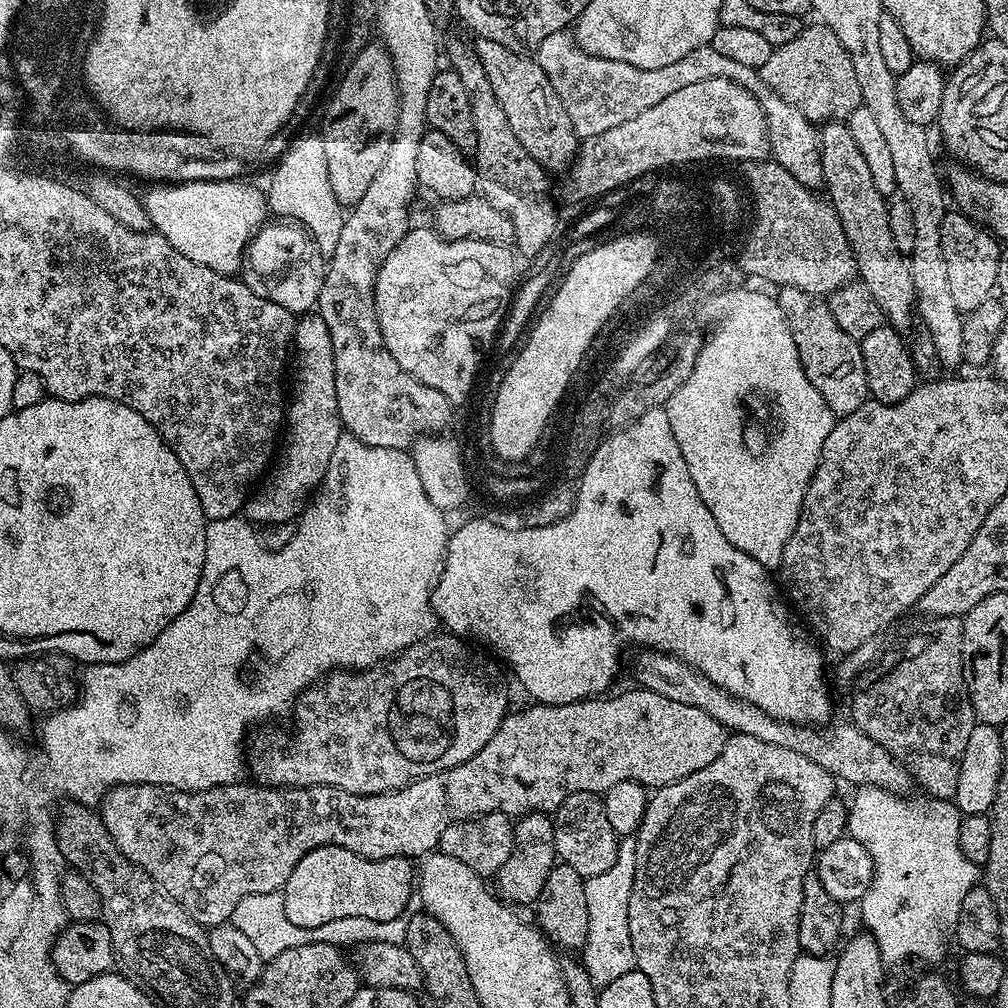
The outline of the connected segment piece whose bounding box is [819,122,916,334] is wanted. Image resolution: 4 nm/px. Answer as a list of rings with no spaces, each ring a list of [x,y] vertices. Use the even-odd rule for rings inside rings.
[[[825,123],[819,133],[823,187],[828,188],[827,199],[842,222],[842,230],[846,230],[846,242],[850,242],[850,250],[856,259],[859,283],[874,294],[874,302],[878,302],[887,327],[901,334],[907,333],[916,316],[916,291],[905,253],[894,246],[894,238],[890,234],[889,201],[880,193],[878,186],[874,186],[866,158],[862,158],[854,138],[850,138],[847,123]]]

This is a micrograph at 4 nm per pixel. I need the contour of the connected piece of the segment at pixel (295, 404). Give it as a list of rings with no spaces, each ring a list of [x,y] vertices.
[[[304,314],[297,319],[294,364],[295,360],[296,373],[290,376],[290,399],[286,404],[286,423],[282,428],[280,465],[271,469],[272,477],[270,472],[249,495],[242,509],[244,519],[256,526],[278,525],[299,517],[319,488],[326,466],[330,466],[334,446],[338,446],[338,438],[342,434],[338,394],[334,390],[334,350],[330,346],[330,330],[326,330],[326,322],[322,322],[319,314]]]

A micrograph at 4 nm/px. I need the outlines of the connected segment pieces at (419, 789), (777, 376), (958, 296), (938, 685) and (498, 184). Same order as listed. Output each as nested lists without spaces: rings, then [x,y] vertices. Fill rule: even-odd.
[[[632,686],[629,692],[620,692],[617,696],[612,695],[608,694],[603,698],[576,700],[572,704],[532,702],[529,703],[529,708],[524,708],[521,712],[509,711],[498,726],[494,738],[490,738],[490,742],[486,742],[486,746],[482,746],[482,750],[478,750],[478,754],[474,754],[474,758],[470,758],[450,770],[442,770],[438,774],[430,774],[426,778],[410,782],[406,787],[393,792],[363,796],[362,794],[350,794],[346,790],[325,784],[315,784],[305,788],[273,788],[261,786],[256,782],[247,782],[248,784],[237,782],[223,784],[201,792],[183,792],[177,788],[163,788],[160,784],[153,783],[117,784],[100,801],[98,811],[104,820],[106,830],[114,838],[118,850],[122,850],[122,854],[126,854],[126,858],[130,858],[130,862],[134,862],[139,868],[146,870],[146,874],[150,874],[150,878],[157,880],[199,924],[205,926],[226,924],[231,921],[234,906],[238,906],[238,902],[242,902],[242,898],[246,898],[250,894],[280,892],[290,878],[294,866],[298,866],[298,862],[302,862],[302,858],[306,858],[306,854],[310,854],[310,850],[318,850],[322,846],[333,844],[334,846],[342,846],[346,850],[354,850],[354,854],[362,854],[371,860],[385,860],[395,856],[423,858],[439,849],[440,839],[446,826],[454,826],[454,822],[469,820],[487,812],[505,812],[513,818],[525,816],[528,812],[552,814],[570,794],[578,794],[579,792],[603,794],[610,786],[618,786],[618,782],[626,782],[627,780],[636,780],[649,790],[665,788],[668,784],[678,782],[682,778],[702,770],[702,766],[710,766],[710,762],[714,762],[714,758],[718,758],[718,754],[722,754],[722,746],[726,746],[730,735],[728,729],[722,726],[722,722],[718,722],[718,718],[710,718],[710,714],[706,714],[706,710],[698,710],[698,706],[686,706],[686,702],[674,702],[671,698],[662,698],[662,694],[654,694],[654,690],[646,690],[639,686]]]
[[[752,292],[741,299],[734,314],[726,316],[725,324],[713,334],[709,340],[705,339],[700,345],[698,362],[686,378],[686,382],[670,398],[666,406],[666,413],[670,418],[670,430],[674,442],[678,442],[680,459],[688,464],[688,476],[694,478],[696,492],[702,494],[702,502],[706,502],[706,510],[710,510],[712,522],[718,526],[722,534],[726,534],[726,542],[730,542],[738,550],[750,554],[753,562],[761,566],[778,566],[782,562],[782,554],[786,550],[786,542],[790,542],[790,534],[794,534],[794,526],[798,526],[798,518],[802,510],[802,502],[806,494],[806,486],[814,474],[820,461],[822,446],[830,434],[834,417],[830,406],[826,406],[822,394],[810,386],[806,374],[802,370],[802,362],[798,350],[788,341],[788,328],[783,328],[783,314],[775,299],[764,292]]]
[[[949,210],[942,222],[942,254],[946,258],[946,274],[954,297],[954,306],[958,306],[961,314],[973,312],[993,295],[1002,249],[987,227],[979,223],[976,225],[968,216],[971,215],[960,210]]]
[[[938,616],[929,619],[927,623],[928,629],[914,633],[889,664],[877,663],[859,677],[855,685],[856,693],[852,696],[850,720],[862,730],[862,734],[874,738],[878,746],[887,750],[908,771],[913,781],[928,791],[929,797],[952,800],[958,790],[962,754],[966,754],[970,730],[974,730],[978,721],[968,697],[968,683],[964,681],[963,619],[958,616]]]
[[[456,40],[447,45],[446,56],[452,59],[451,71],[462,78],[462,83],[470,94],[470,106],[474,110],[474,130],[478,130],[478,146],[474,153],[474,167],[479,195],[502,210],[514,222],[514,248],[521,257],[536,256],[552,240],[556,232],[556,208],[544,191],[548,188],[549,173],[514,138],[510,122],[506,122],[506,113],[498,106],[486,70],[480,64],[480,58],[471,47]]]

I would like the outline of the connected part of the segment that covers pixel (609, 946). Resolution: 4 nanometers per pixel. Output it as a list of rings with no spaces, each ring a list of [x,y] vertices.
[[[624,838],[620,840],[615,868],[606,870],[606,874],[587,877],[584,881],[586,910],[590,910],[590,930],[582,949],[582,963],[597,989],[605,988],[610,982],[622,978],[622,974],[637,971],[634,946],[630,942],[630,926],[628,925],[632,870],[635,866],[635,839]]]

